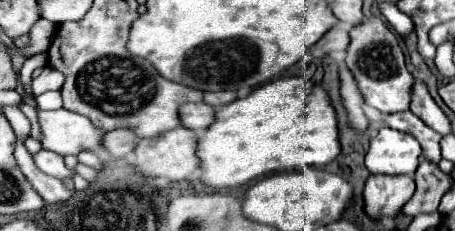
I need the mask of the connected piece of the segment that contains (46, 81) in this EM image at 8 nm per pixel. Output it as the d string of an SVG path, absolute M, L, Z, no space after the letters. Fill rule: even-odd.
M44 67L44 71L32 81L32 91L34 95L42 95L46 91L54 91L54 89L60 89L64 83L64 77L60 71L52 69L52 67Z

